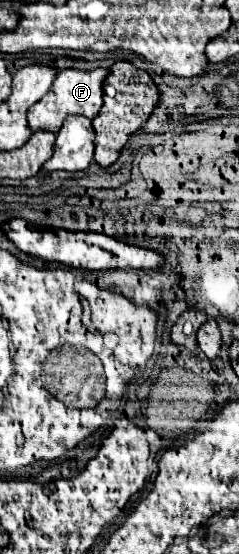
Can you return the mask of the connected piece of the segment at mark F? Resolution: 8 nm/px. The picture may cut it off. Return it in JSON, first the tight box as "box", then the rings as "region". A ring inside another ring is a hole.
{"box":[28,70,108,132],"region":[[[64,70],[56,76],[50,92],[38,100],[38,104],[34,104],[34,108],[30,108],[28,112],[28,124],[30,124],[30,130],[32,132],[38,132],[38,130],[46,130],[46,132],[58,132],[64,118],[70,116],[70,114],[80,114],[80,116],[86,116],[86,118],[94,118],[98,116],[100,112],[100,106],[102,106],[102,82],[104,78],[108,76],[106,74],[108,70],[92,70],[92,72],[78,72],[78,70]]]}

